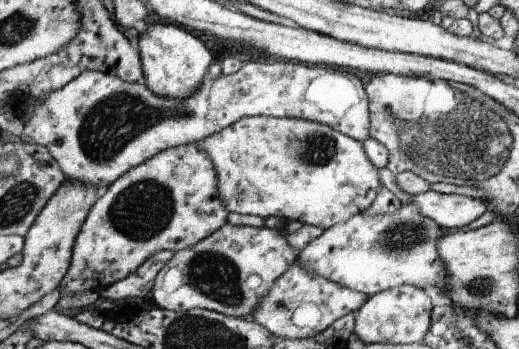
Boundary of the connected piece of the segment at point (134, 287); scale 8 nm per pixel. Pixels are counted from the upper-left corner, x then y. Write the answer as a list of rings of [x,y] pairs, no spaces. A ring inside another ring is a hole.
[[[169,250],[153,255],[133,275],[102,289],[100,292],[102,298],[121,301],[121,299],[129,299],[129,297],[147,297],[149,293],[152,293],[157,275],[173,259],[173,255],[175,255],[175,251]]]

